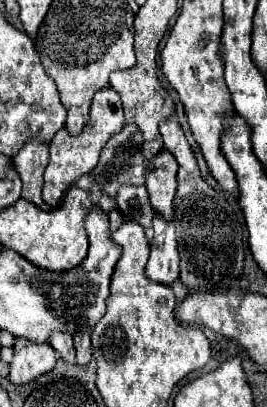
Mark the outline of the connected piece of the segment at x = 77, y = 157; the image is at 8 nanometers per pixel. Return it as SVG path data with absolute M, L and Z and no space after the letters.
M103 88L95 94L87 128L83 128L83 132L79 136L71 136L65 128L61 128L55 134L55 138L51 142L51 148L49 148L51 158L49 158L49 166L45 170L45 186L43 186L43 200L49 206L53 206L53 208L59 206L65 190L71 188L83 174L89 174L97 166L101 148L111 138L111 134L121 132L123 124L125 124L125 118L123 118L123 108L121 108L119 94L115 94L113 88Z

